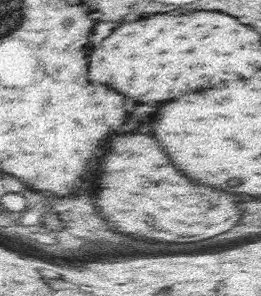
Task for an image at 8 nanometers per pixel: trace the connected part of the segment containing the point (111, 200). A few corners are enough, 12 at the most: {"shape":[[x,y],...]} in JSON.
{"shape":[[155,137],[111,141],[95,205],[121,233],[195,243],[239,199],[185,177]]}

